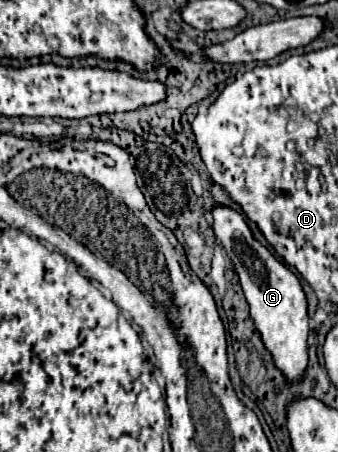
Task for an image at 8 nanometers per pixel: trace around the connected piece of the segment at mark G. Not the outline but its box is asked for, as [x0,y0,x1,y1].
[212,205,310,383]

